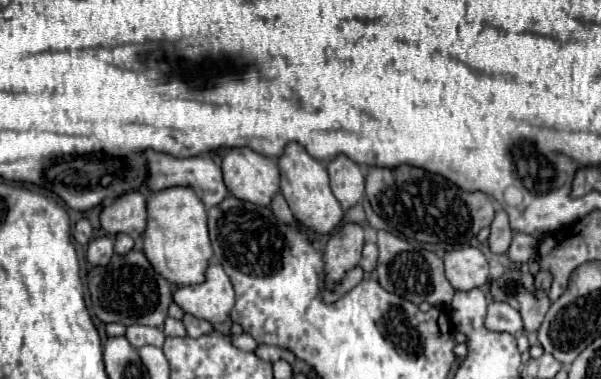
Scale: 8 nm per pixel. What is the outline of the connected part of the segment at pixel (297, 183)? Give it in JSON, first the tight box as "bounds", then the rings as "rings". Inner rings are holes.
{"bounds":[278,143,344,235],"rings":[[[288,143],[286,145],[286,151],[278,159],[278,165],[280,165],[280,189],[282,189],[282,195],[284,195],[286,203],[292,209],[296,221],[302,223],[304,227],[312,229],[314,233],[322,233],[322,235],[334,233],[344,219],[344,209],[340,207],[338,199],[330,191],[326,165],[312,159],[304,151],[304,147],[300,147],[298,143]]]}

